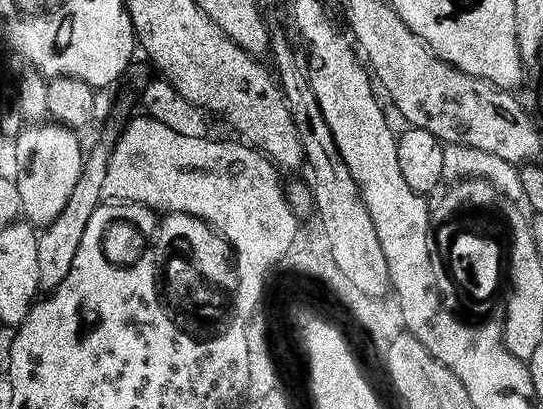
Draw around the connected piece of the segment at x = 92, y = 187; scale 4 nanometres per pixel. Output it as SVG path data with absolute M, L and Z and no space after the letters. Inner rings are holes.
M110 139L110 141L99 142L93 151L91 149L88 152L83 177L80 178L79 185L75 187L75 192L71 195L67 208L38 238L40 292L42 294L50 295L56 292L71 273L80 242L83 241L83 236L87 231L88 222L104 204L107 171L110 169L110 159L115 147L116 142Z

